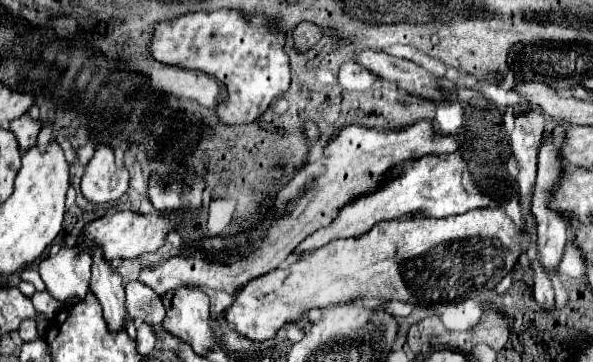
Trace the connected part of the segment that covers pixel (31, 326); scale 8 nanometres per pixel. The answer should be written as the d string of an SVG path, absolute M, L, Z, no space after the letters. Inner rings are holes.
M32 319L22 321L18 333L20 333L20 337L22 337L24 341L36 341L36 339L40 339L40 337L38 337L38 329L36 329L36 323L34 323Z

